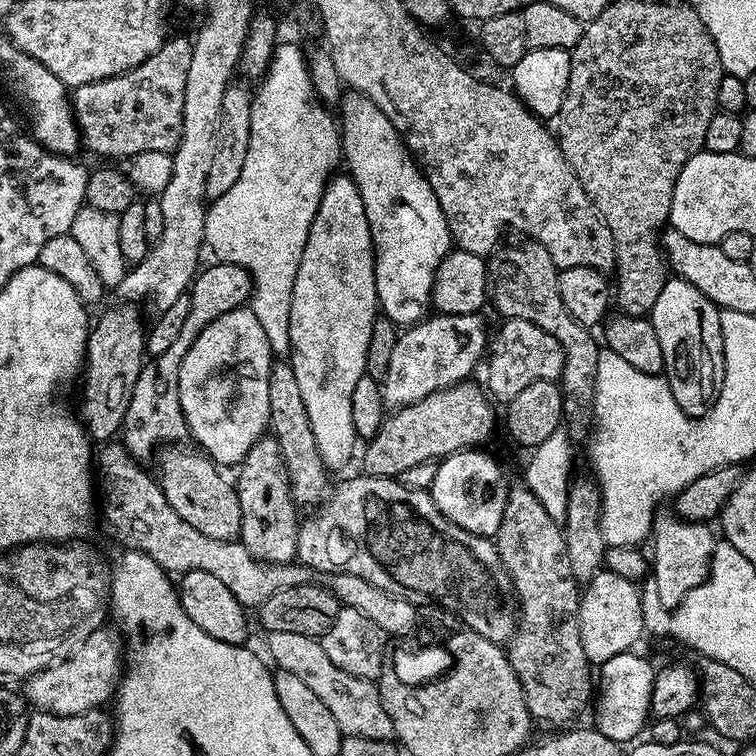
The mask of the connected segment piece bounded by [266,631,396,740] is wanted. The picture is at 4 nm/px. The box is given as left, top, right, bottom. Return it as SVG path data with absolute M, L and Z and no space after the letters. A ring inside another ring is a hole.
M267 633L268 652L272 655L271 663L281 672L295 674L302 678L322 703L334 714L334 722L343 730L345 736L361 736L362 738L378 738L392 740L396 735L394 722L390 722L390 714L386 714L386 706L380 697L379 687L366 678L358 678L354 674L346 674L322 650L319 639L306 637L304 634Z

